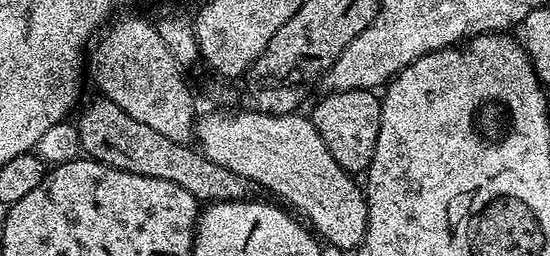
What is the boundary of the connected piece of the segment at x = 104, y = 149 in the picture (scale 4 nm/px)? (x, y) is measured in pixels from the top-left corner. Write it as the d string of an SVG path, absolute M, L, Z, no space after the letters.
M97 96L97 101L92 101L84 110L79 110L80 118L75 118L74 124L80 136L80 148L91 160L101 161L103 165L109 165L122 171L130 171L134 175L146 175L154 179L170 179L170 183L178 183L178 187L186 187L190 195L194 195L201 203L213 201L247 201L257 192L258 186L246 175L238 175L235 171L226 171L226 167L218 167L210 159L206 159L199 148L191 144L166 139L159 131L146 127L146 123L138 123L138 119L130 119L118 103L108 100L107 97Z

